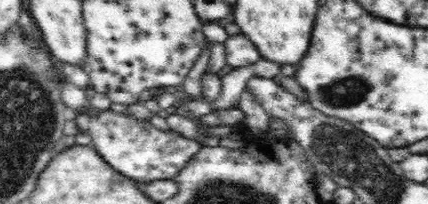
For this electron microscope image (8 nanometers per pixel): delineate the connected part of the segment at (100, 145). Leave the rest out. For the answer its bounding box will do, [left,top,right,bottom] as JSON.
[67,102,199,183]

